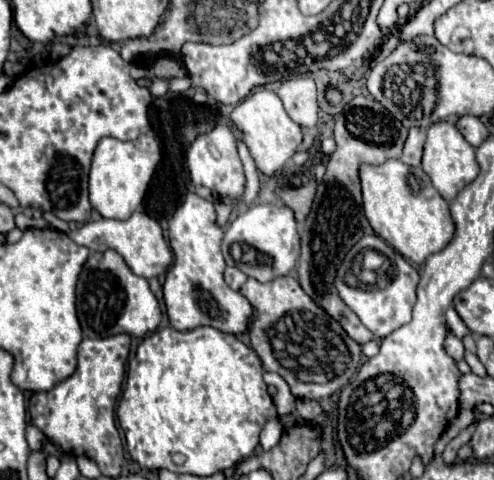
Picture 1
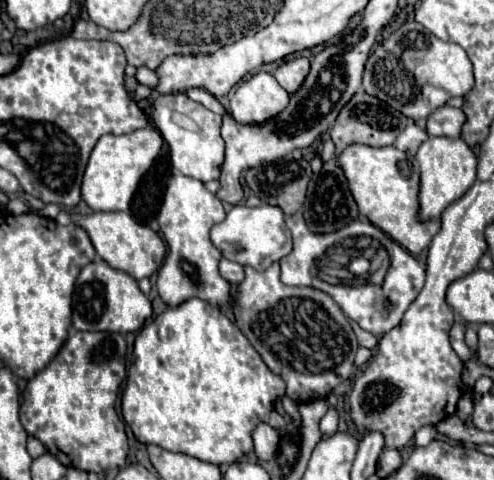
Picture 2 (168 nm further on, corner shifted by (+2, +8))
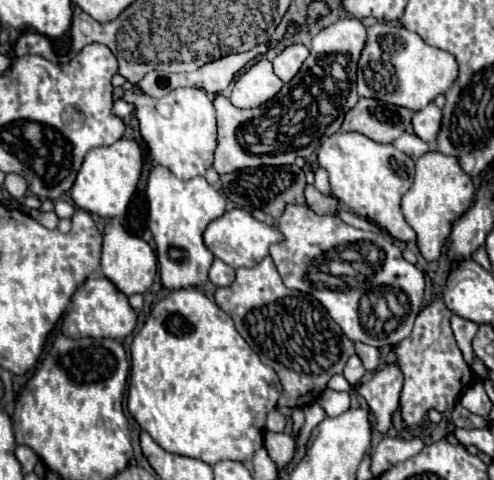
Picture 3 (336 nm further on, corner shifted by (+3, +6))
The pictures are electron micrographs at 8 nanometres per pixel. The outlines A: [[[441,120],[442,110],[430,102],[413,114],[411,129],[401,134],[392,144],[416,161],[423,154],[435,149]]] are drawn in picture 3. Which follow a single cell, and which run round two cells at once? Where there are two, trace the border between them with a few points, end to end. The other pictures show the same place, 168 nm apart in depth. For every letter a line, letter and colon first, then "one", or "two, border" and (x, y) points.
A: two, border (411, 129), (421, 140), (431, 149)

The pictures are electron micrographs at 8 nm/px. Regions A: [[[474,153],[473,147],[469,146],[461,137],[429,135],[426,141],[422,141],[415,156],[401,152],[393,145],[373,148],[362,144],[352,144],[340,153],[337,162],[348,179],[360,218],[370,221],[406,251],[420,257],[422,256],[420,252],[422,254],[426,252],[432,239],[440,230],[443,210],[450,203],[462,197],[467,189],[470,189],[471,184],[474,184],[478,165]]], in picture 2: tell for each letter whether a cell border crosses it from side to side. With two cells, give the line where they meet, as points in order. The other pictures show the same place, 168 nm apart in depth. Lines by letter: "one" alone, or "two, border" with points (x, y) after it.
A: two, border (415, 156), (420, 173), (418, 216), (422, 220), (440, 219)

